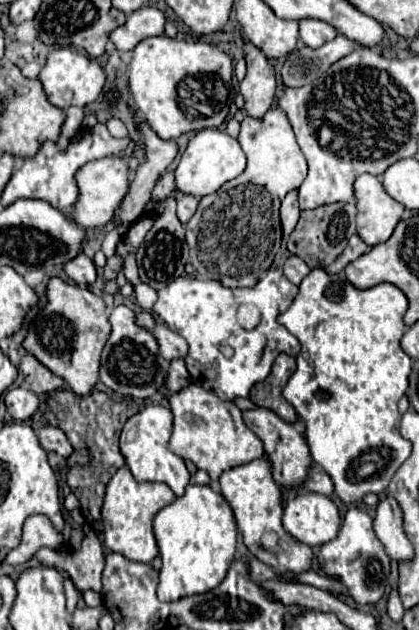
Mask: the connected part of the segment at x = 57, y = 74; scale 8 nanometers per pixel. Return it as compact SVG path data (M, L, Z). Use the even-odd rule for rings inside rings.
M57 48L57 50L49 52L47 62L39 72L39 80L45 88L45 94L47 94L49 102L53 106L65 110L69 106L83 108L83 106L91 104L99 96L99 92L105 84L105 74L95 60L89 60L87 56L83 56L79 52L73 52L69 48Z

